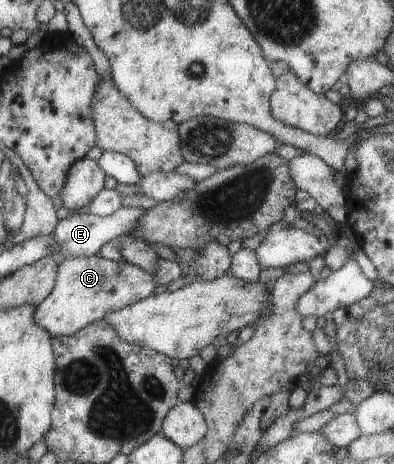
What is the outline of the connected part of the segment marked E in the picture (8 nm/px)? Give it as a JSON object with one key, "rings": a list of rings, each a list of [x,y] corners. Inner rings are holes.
{"rings":[[[121,206],[118,210],[105,217],[99,217],[90,213],[80,213],[79,211],[74,211],[71,214],[68,213],[66,217],[59,219],[58,224],[52,232],[55,236],[57,252],[48,256],[52,257],[57,264],[60,264],[65,258],[71,256],[96,255],[102,244],[116,240],[121,235],[132,231],[138,224],[139,218],[144,214],[144,211],[142,207]]]}

